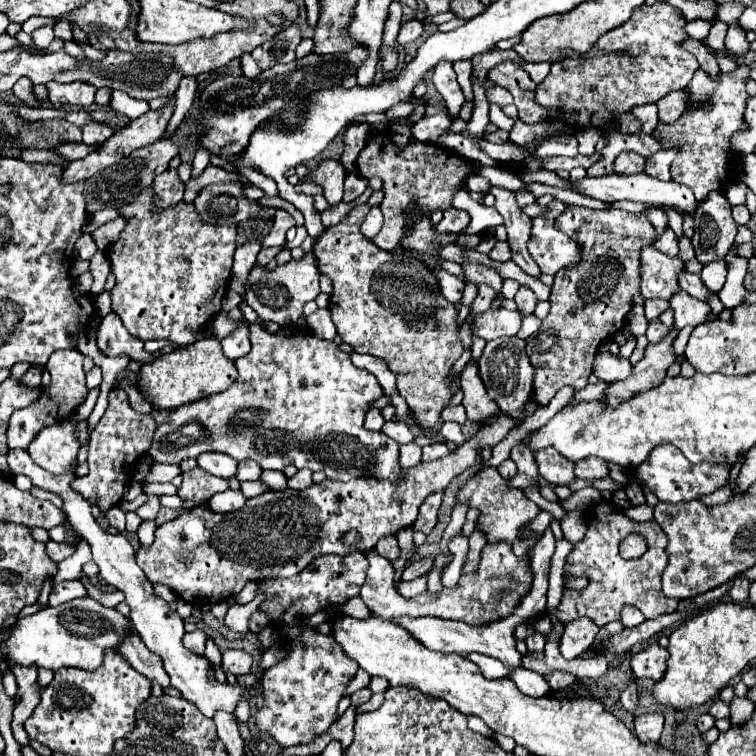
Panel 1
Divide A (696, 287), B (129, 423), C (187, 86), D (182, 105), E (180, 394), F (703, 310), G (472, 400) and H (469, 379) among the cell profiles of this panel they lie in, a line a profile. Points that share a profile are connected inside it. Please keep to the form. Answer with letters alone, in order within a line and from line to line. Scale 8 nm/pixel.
A
B
C D
E
F
G H

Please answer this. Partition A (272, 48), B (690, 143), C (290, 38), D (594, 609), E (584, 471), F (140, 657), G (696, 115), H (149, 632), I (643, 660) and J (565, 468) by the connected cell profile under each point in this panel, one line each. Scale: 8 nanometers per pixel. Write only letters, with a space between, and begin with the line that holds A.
A C
B G
D
E
F
H
I
J

